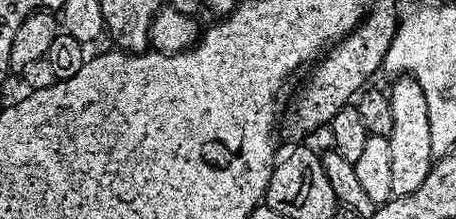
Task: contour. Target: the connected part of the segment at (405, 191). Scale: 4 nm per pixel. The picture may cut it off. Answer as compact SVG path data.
M401 75L396 78L393 89L388 90L391 99L391 135L388 137L391 143L391 191L394 197L411 195L411 191L419 191L423 179L431 171L435 160L431 151L431 119L427 117L427 99L423 96L423 87L414 77Z

